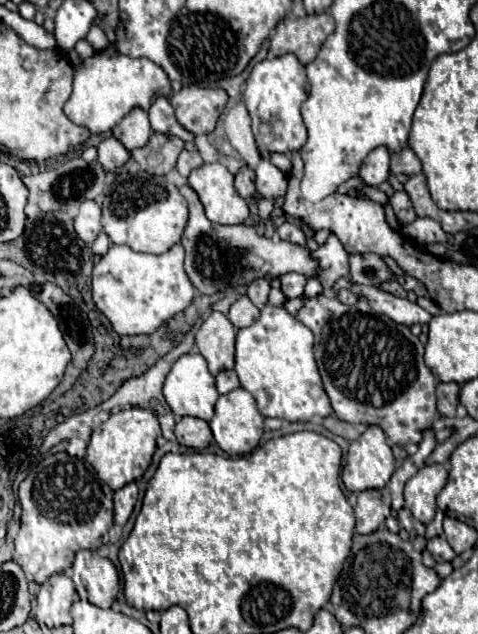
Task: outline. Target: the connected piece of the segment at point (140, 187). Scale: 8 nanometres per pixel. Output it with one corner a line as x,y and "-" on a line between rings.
146,172
118,174
108,188
102,204
102,226
114,244
126,244
136,252
164,254
180,236
188,222
188,204
174,184
164,176
150,176

